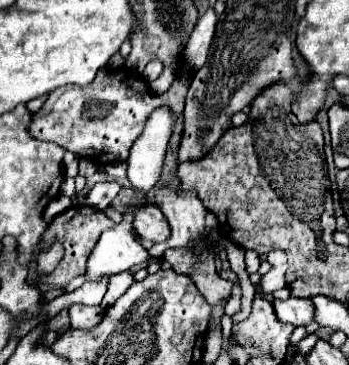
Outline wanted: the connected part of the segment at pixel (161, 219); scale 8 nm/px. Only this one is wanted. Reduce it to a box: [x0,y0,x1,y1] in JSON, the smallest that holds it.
[133,205,169,241]

